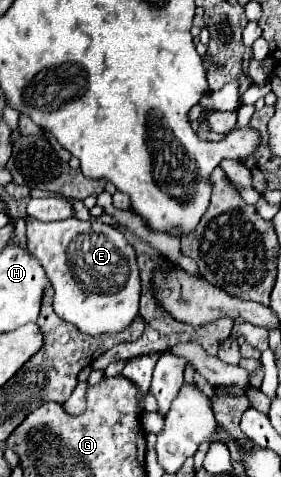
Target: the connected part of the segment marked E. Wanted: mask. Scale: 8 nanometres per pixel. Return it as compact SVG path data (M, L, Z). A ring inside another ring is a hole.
M26 217L26 237L30 253L40 261L54 287L54 311L64 321L74 323L86 335L118 333L138 315L140 273L136 251L124 233L114 225L94 221L54 221L44 223Z

